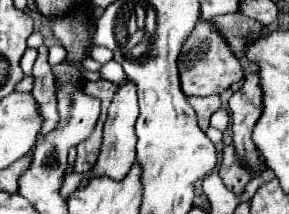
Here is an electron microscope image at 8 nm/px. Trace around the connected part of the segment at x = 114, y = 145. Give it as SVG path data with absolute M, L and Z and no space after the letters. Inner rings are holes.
M127 81L127 85L119 87L117 95L113 97L111 101L111 107L109 107L109 117L107 117L107 123L105 123L105 131L103 131L103 147L101 147L101 153L99 153L99 159L95 163L95 167L87 173L71 173L65 176L63 185L61 187L61 195L67 198L73 191L75 191L81 181L89 181L93 177L111 177L115 181L123 179L129 169L133 167L133 163L137 163L135 159L135 145L137 145L137 135L135 135L135 119L137 119L137 113L139 113L139 107L137 107L137 89L131 81Z

